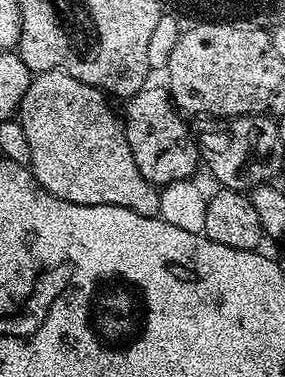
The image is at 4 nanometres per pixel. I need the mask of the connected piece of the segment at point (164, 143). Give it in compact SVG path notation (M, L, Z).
M146 86L141 92L127 97L128 104L122 108L122 123L126 142L130 142L130 154L142 170L142 178L151 184L165 186L179 180L187 180L197 175L196 167L201 167L202 157L195 135L188 133L188 124L179 108L168 95L167 87Z

